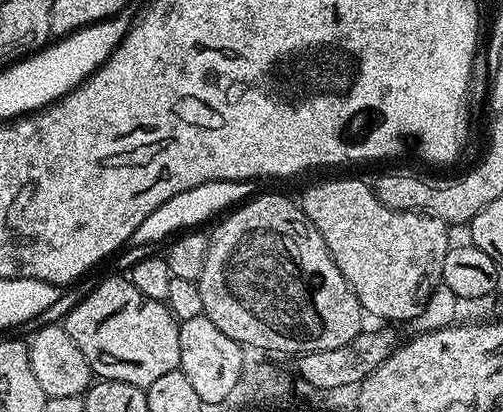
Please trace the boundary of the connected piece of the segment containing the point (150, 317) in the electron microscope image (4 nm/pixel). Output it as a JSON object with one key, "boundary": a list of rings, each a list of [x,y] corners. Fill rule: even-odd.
{"boundary":[[[125,276],[102,281],[83,301],[70,309],[64,328],[72,335],[72,343],[80,347],[80,355],[88,359],[90,372],[104,381],[132,383],[147,389],[156,379],[176,371],[180,363],[179,322],[165,301],[140,295]]]}

